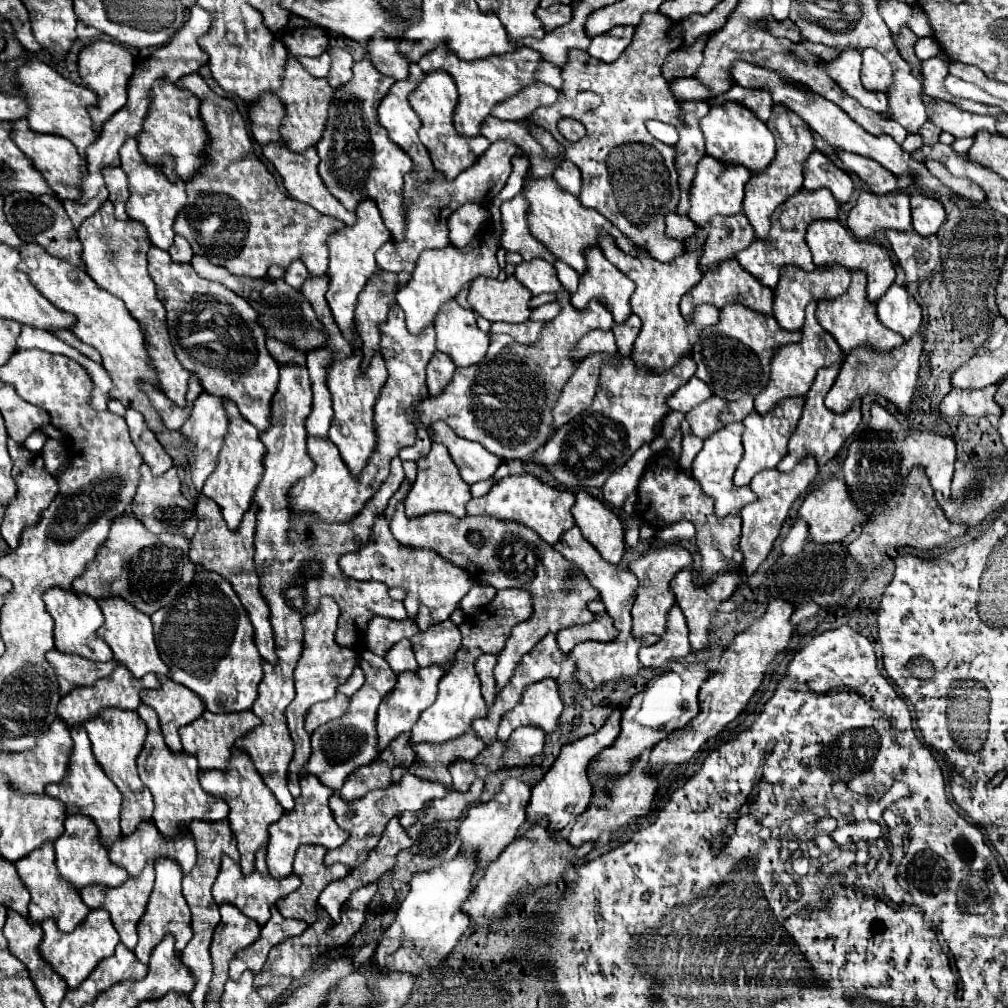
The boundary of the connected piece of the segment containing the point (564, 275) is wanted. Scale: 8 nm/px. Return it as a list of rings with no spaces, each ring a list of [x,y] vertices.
[[[556,262],[554,266],[556,266],[556,272],[558,272],[558,280],[572,294],[578,286],[578,272],[574,268],[570,268],[568,264],[564,264],[564,262]]]

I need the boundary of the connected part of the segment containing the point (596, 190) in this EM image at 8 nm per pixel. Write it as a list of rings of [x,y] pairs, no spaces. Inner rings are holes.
[[[646,12],[642,16],[642,22],[634,28],[634,38],[632,38],[630,48],[626,48],[626,52],[622,52],[622,56],[614,64],[602,64],[600,60],[594,60],[588,52],[582,52],[582,50],[570,50],[568,52],[568,62],[562,66],[564,84],[562,84],[562,90],[558,94],[558,100],[550,106],[538,108],[532,114],[532,118],[528,120],[528,122],[538,124],[538,126],[546,128],[548,132],[552,132],[552,136],[556,136],[558,144],[562,144],[566,148],[564,156],[561,156],[560,159],[551,159],[544,154],[542,146],[530,136],[526,124],[502,122],[494,116],[488,116],[480,126],[480,132],[490,142],[510,140],[518,148],[522,148],[530,158],[528,174],[532,174],[534,178],[551,176],[559,160],[574,162],[582,172],[582,192],[578,196],[580,202],[588,208],[598,210],[622,234],[626,234],[630,238],[630,242],[634,242],[640,248],[646,248],[660,262],[670,262],[680,252],[680,242],[670,240],[668,236],[664,236],[664,214],[676,210],[678,200],[680,200],[680,188],[678,188],[678,174],[676,174],[676,166],[674,166],[674,152],[670,152],[670,148],[666,148],[664,144],[654,140],[652,134],[646,130],[644,122],[648,118],[656,118],[656,120],[662,120],[666,124],[678,126],[678,100],[672,96],[668,80],[660,74],[660,66],[664,64],[666,56],[682,44],[682,36],[672,36],[674,26],[678,26],[678,22],[670,20],[666,14],[662,16],[662,12]],[[564,116],[572,116],[586,126],[586,136],[580,142],[568,142],[558,132],[556,124]]]

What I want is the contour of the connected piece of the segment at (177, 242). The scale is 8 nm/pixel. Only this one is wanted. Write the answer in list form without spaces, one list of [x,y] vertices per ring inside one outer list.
[[[176,236],[174,238],[174,244],[170,246],[170,256],[176,260],[176,262],[184,262],[184,264],[188,264],[190,260],[192,260],[192,248],[190,248],[190,244],[186,242],[186,238],[182,238],[182,236]]]

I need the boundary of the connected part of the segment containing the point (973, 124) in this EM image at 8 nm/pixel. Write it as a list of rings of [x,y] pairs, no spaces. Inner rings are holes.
[[[920,94],[922,102],[926,104],[926,112],[928,118],[946,132],[950,132],[956,138],[968,138],[968,136],[976,136],[978,130],[986,128],[990,132],[996,132],[996,124],[992,116],[980,116],[980,114],[972,114],[966,110],[956,108],[954,104],[940,100],[940,98],[932,98],[928,94]],[[954,130],[962,130],[962,132],[954,132]]]

